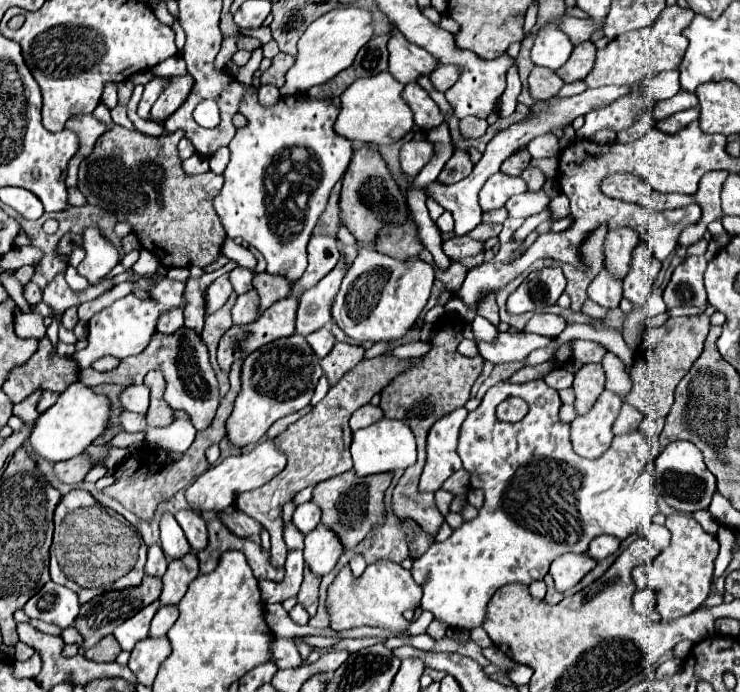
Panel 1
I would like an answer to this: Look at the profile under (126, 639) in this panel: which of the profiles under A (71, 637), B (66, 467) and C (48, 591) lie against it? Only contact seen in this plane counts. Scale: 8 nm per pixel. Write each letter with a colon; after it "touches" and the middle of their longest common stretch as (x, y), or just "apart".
A: apart
B: apart
C: apart

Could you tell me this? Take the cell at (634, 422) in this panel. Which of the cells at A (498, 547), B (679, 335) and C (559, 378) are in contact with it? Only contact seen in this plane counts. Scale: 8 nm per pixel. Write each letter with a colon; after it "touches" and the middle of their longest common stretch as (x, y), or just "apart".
A: touches (627, 432)
B: touches (636, 407)
C: apart

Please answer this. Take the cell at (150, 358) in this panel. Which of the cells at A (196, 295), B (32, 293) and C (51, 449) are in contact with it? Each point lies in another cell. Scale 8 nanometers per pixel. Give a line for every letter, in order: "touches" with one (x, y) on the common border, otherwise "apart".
A: touches (192, 328)
B: apart
C: touches (84, 384)

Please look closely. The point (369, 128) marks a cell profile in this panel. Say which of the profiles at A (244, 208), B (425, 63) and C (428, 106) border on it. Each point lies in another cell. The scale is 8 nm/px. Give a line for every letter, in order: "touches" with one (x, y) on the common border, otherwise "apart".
A: touches (338, 132)
B: touches (395, 78)
C: touches (408, 106)

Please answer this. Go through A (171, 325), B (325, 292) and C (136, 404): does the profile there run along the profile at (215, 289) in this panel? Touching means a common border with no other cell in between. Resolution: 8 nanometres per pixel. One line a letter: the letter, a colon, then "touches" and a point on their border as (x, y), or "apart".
A: apart
B: apart
C: apart

